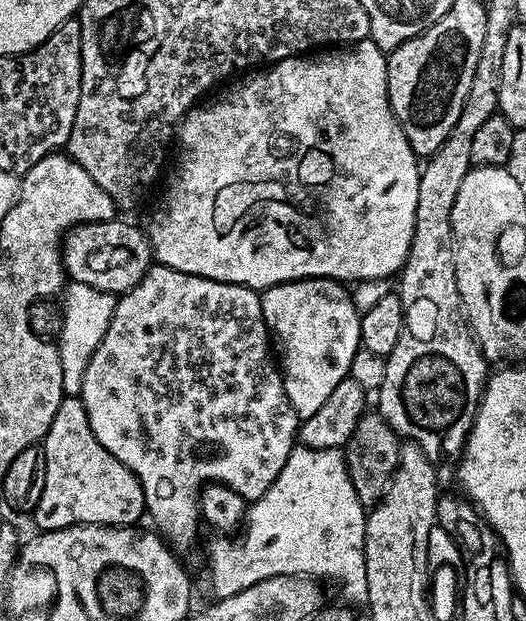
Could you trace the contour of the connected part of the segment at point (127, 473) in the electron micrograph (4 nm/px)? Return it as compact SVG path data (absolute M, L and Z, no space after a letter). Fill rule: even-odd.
M64 397L41 445L45 452L45 488L33 515L40 531L64 530L70 526L135 526L138 518L144 517L145 496L137 476L133 476L133 472L125 468L113 452L105 449L97 436L93 436L82 397Z

